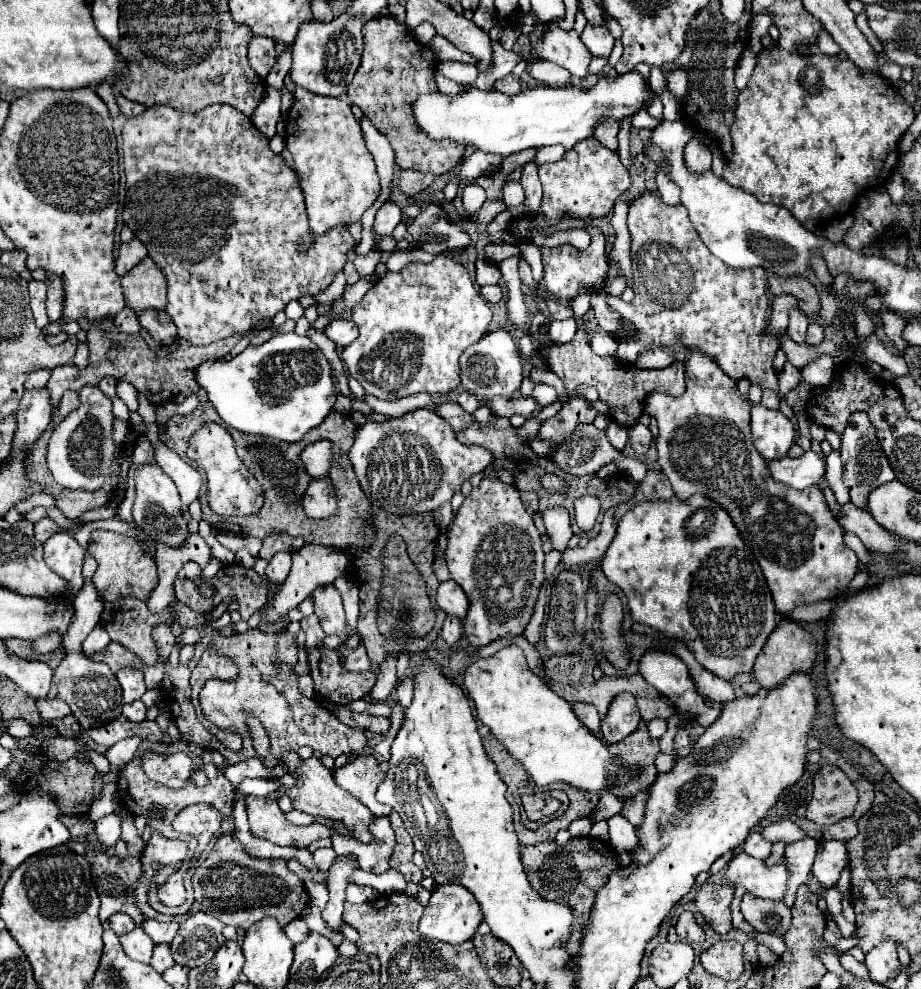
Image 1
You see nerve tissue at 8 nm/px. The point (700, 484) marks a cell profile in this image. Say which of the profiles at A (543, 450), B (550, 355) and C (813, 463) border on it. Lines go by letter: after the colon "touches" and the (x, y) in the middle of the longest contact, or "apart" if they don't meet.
A: apart
B: touches (668, 394)
C: touches (783, 483)

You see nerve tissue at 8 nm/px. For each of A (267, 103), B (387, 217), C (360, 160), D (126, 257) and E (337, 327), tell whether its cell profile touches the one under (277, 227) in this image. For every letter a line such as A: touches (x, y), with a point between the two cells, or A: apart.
A: touches (259, 129)
B: apart
C: touches (306, 208)
D: touches (143, 244)
E: apart

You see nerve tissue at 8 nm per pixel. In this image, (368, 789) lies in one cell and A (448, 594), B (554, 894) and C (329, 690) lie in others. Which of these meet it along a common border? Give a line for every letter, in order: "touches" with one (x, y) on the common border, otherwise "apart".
A: apart
B: apart
C: apart

